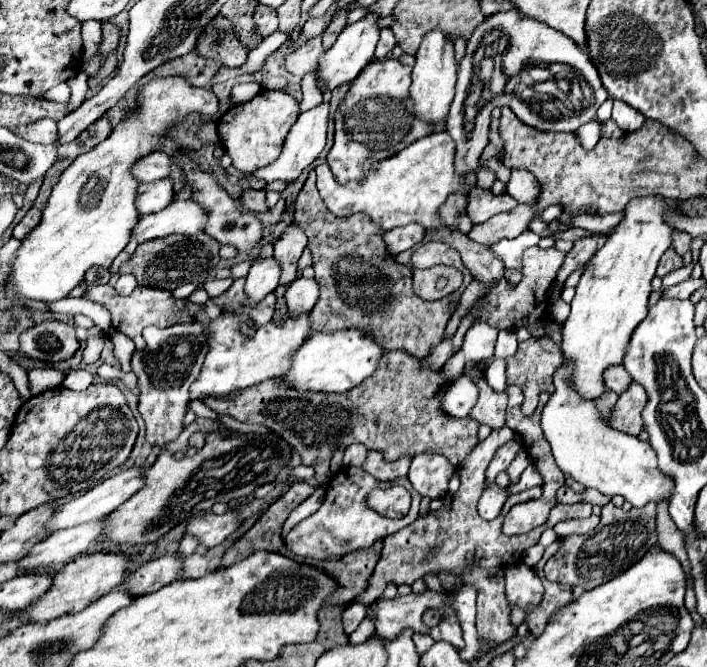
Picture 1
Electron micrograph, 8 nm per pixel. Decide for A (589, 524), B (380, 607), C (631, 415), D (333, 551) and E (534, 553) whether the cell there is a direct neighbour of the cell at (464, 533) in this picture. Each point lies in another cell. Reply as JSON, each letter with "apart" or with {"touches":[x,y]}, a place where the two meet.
{"A":{"touches":[572,518]},"B":{"touches":[375,600]},"C":"apart","D":{"touches":[401,528]},"E":{"touches":[527,550]}}

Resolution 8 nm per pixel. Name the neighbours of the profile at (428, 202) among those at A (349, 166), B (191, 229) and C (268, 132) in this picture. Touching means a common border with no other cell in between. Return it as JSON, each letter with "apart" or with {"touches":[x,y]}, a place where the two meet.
{"A":{"touches":[378,161]},"B":"apart","C":"apart"}

